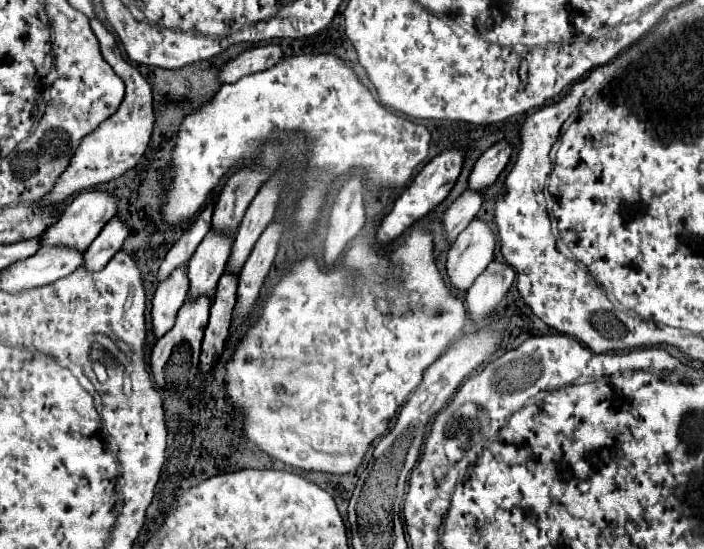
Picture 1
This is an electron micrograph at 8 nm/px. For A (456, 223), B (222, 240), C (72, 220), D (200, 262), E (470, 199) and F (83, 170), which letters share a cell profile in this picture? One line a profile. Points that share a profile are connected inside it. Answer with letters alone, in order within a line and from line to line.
A E
B D
C
F

